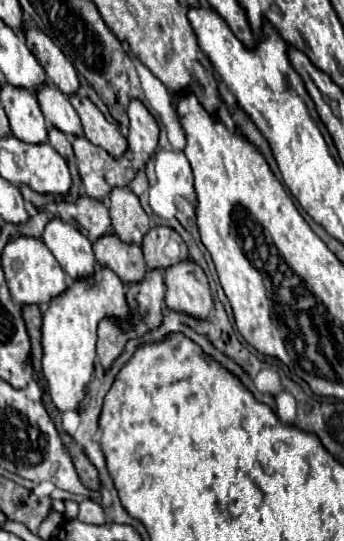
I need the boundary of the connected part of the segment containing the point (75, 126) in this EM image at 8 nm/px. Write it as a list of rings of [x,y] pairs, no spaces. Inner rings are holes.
[[[44,83],[44,87],[40,87],[40,91],[36,91],[36,97],[38,97],[38,105],[44,113],[46,123],[54,125],[62,133],[82,135],[80,117],[76,115],[68,97],[60,89],[56,89],[50,83]]]

